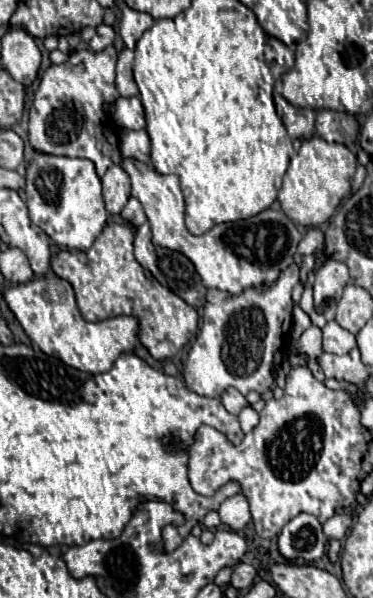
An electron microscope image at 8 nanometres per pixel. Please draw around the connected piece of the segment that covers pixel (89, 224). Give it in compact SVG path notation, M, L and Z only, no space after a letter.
M35 153L25 167L25 197L31 221L61 247L85 251L105 227L107 209L103 203L101 179L89 159Z

